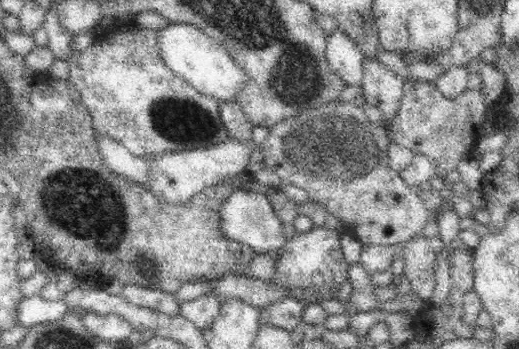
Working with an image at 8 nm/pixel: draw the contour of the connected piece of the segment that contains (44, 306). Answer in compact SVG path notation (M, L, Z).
M42 296L22 297L16 306L16 326L30 330L41 324L56 322L71 311L62 300L48 300Z

